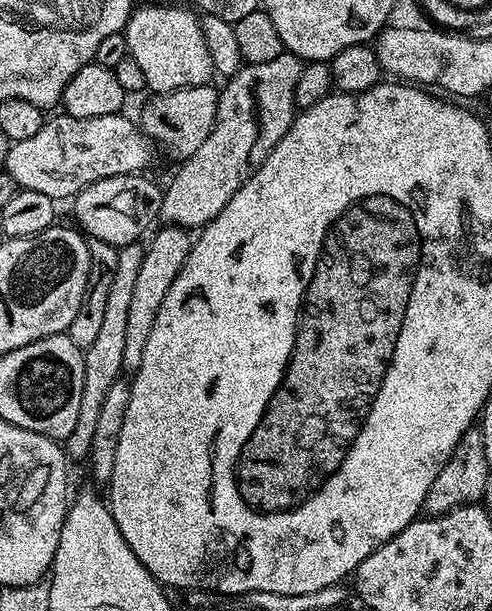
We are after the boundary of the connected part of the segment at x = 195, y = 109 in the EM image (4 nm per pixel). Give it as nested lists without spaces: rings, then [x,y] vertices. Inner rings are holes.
[[[208,84],[176,89],[170,93],[153,93],[150,96],[150,101],[141,109],[141,117],[139,116],[141,130],[149,136],[150,141],[158,146],[166,145],[171,152],[178,153],[178,158],[184,159],[191,156],[195,151],[199,151],[199,146],[203,144],[203,139],[207,139],[207,135],[211,135],[211,131],[215,127],[219,93],[216,88],[213,88],[212,84]]]

